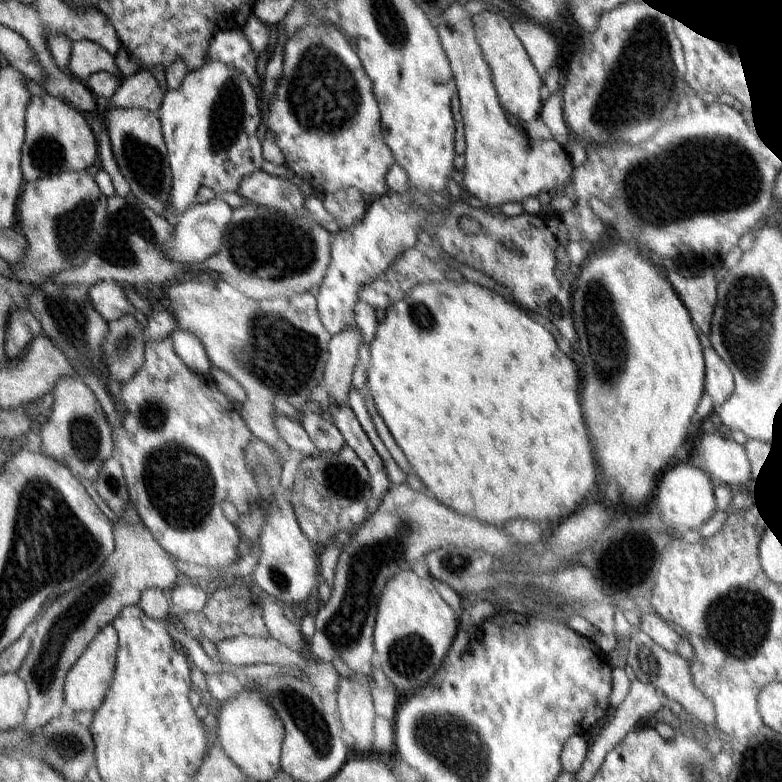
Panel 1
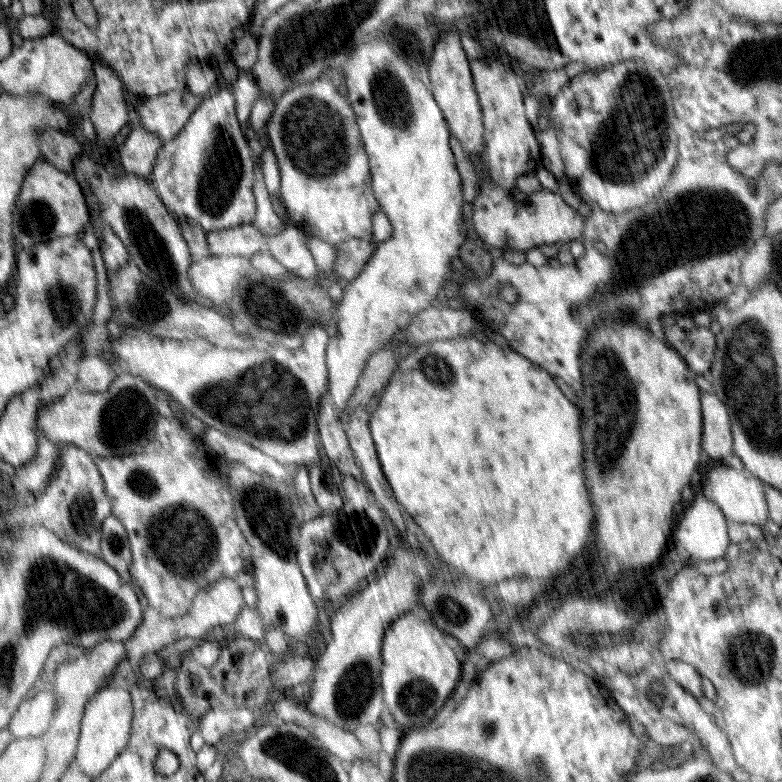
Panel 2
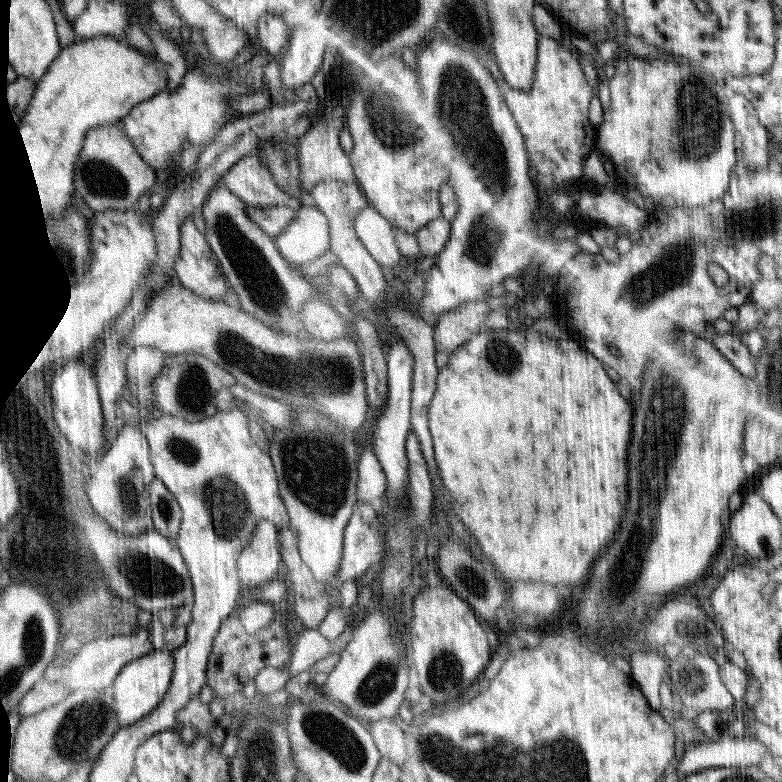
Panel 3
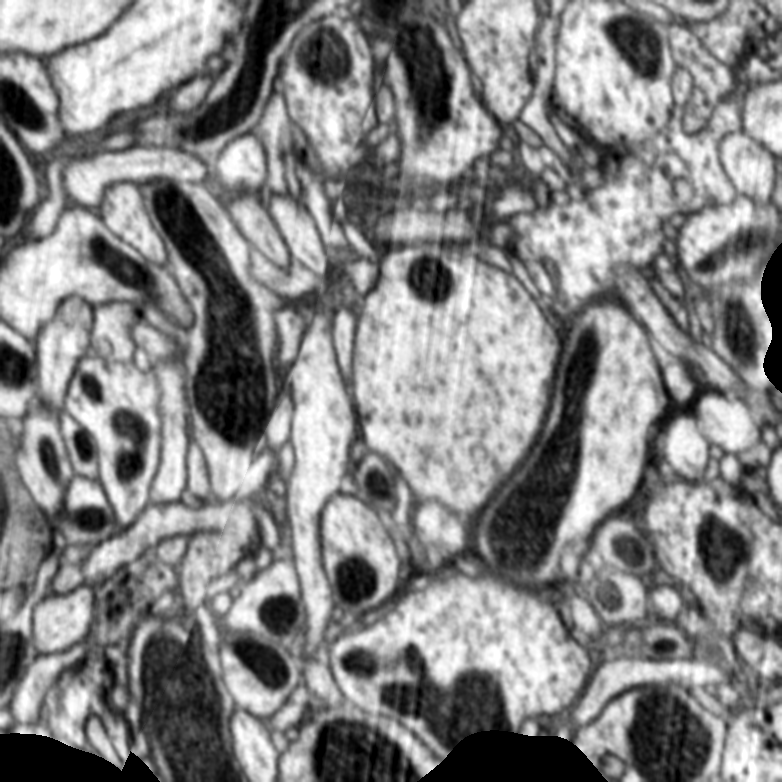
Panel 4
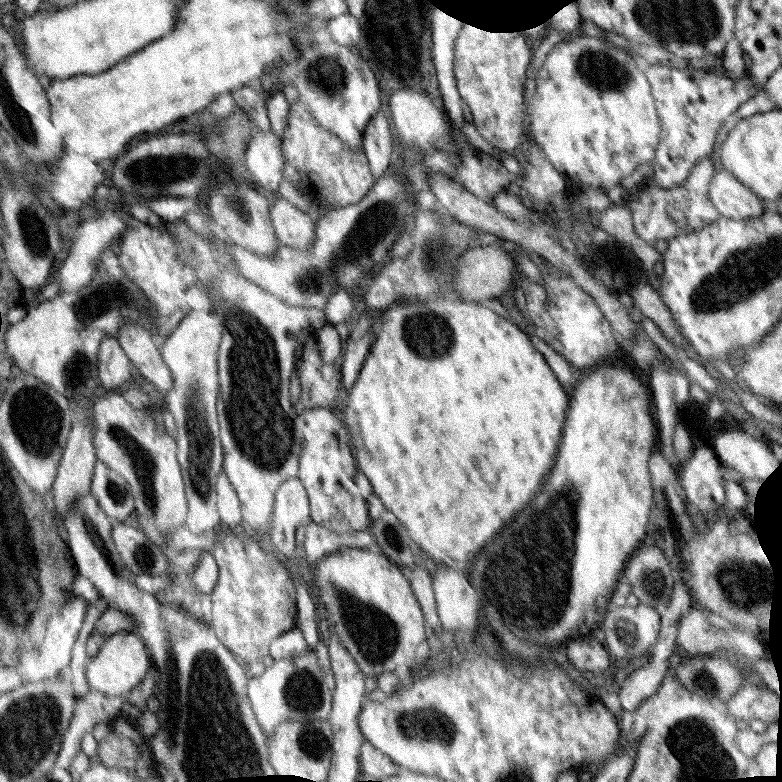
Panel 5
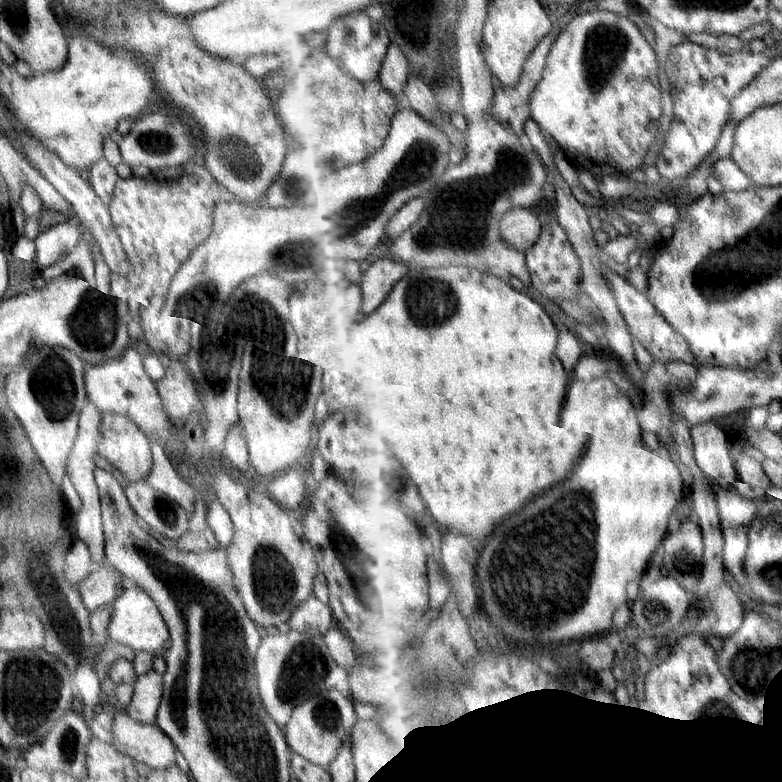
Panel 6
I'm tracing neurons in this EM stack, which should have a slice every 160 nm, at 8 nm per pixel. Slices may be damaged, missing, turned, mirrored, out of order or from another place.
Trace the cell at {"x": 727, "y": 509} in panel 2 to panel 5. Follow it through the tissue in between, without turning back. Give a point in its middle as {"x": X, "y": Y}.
{"x": 736, "y": 449}

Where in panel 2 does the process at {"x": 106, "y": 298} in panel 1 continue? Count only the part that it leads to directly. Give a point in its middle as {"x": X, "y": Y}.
{"x": 95, "y": 375}

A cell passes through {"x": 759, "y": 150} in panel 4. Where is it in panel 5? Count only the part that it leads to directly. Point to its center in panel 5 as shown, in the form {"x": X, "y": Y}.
{"x": 734, "y": 199}

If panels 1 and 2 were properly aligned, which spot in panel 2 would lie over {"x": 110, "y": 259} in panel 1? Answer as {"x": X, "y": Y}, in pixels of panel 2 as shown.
{"x": 108, "y": 318}

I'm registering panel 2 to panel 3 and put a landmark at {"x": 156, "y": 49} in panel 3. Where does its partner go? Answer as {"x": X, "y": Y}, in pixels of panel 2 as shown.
{"x": 81, "y": 86}

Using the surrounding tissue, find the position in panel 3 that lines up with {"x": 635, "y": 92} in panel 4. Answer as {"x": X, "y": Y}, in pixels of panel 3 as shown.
{"x": 687, "y": 160}

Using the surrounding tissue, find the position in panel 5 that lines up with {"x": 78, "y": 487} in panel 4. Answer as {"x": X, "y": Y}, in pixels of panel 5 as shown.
{"x": 117, "y": 532}

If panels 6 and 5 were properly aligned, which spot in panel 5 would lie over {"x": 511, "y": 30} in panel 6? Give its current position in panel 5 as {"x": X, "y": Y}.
{"x": 488, "y": 66}

